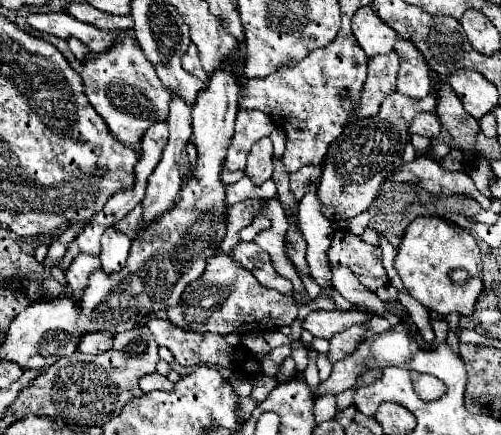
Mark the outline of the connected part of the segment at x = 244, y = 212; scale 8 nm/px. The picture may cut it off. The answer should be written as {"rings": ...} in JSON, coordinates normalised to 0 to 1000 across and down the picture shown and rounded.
{"rings":[[[491,460],[467,474],[455,474],[455,533],[443,552],[443,561],[435,566],[431,584],[455,584],[459,570],[467,570],[467,561],[475,561],[475,533],[499,515],[499,506],[507,506],[507,497],[519,487],[519,460]]]}

